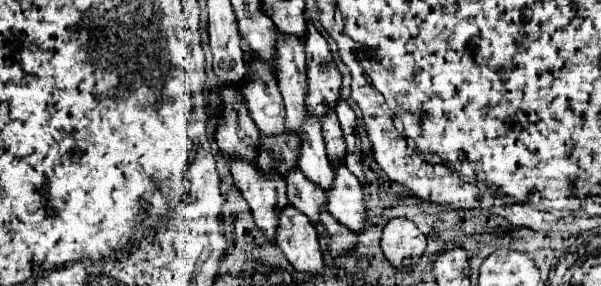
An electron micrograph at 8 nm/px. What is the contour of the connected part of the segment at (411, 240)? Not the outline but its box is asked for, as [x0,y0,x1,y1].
[381,218,425,270]

